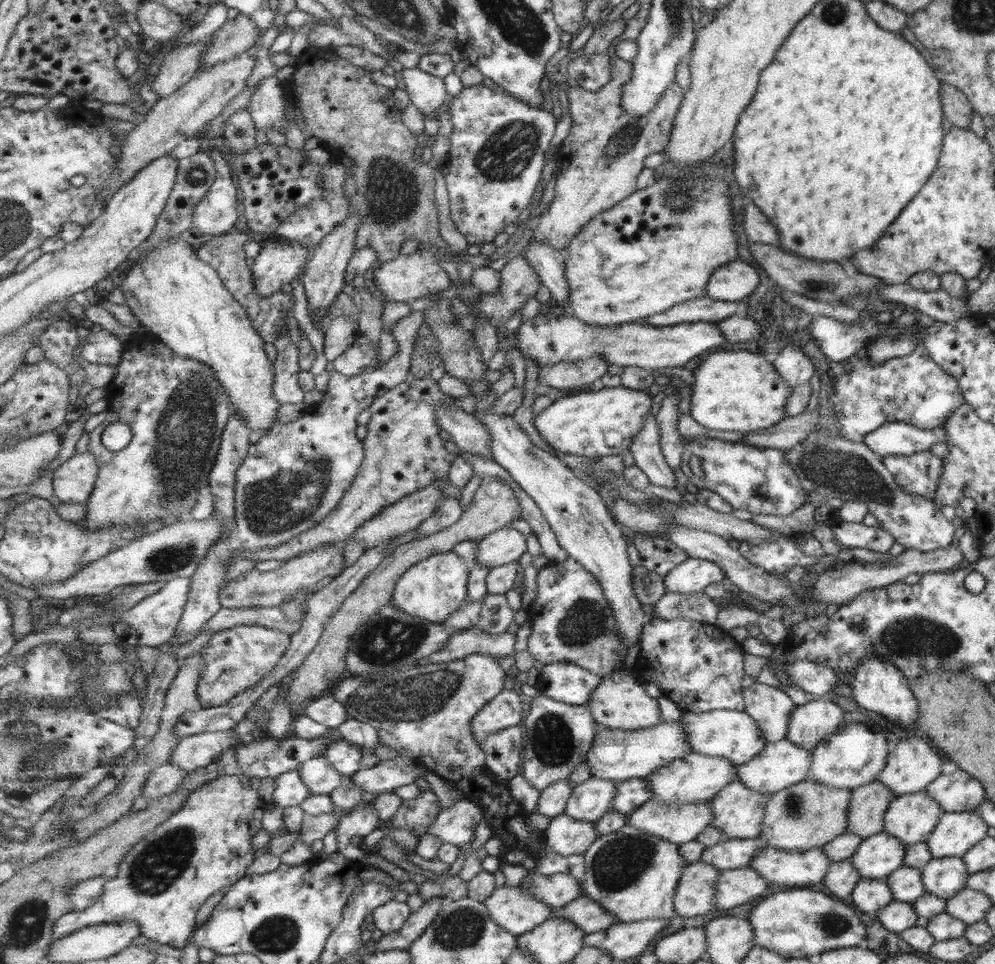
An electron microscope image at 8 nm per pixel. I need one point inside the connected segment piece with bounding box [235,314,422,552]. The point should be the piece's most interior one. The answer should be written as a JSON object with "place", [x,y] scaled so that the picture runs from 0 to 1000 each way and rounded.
{"place":[297,494]}

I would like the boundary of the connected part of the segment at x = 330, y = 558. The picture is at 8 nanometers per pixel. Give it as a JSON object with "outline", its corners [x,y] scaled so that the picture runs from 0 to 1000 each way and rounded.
{"outline":[[[325,565],[317,572],[309,573],[301,578],[287,583],[274,593],[260,593],[254,591],[234,600],[226,610],[220,614],[220,620],[224,630],[231,632],[247,632],[250,630],[277,630],[282,629],[284,622],[290,616],[296,616],[303,608],[313,608],[313,606],[326,606],[327,602],[339,600],[343,593],[348,591],[347,566],[327,566]]]}

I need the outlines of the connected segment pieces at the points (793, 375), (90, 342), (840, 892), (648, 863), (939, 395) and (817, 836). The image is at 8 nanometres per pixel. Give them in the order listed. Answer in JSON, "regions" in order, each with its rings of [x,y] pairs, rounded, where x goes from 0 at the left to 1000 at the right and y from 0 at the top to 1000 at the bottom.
{"regions":[[[[794,355],[782,364],[781,370],[775,376],[775,379],[795,402],[812,395],[819,384],[815,373],[805,365],[805,361]]],[[[101,342],[91,343],[87,351],[81,352],[77,363],[88,377],[119,380],[124,369],[123,360],[114,346]]],[[[855,889],[839,893],[831,898],[831,907],[827,909],[825,916],[831,920],[834,929],[849,932],[855,927],[859,915],[865,911],[863,904],[855,896]]],[[[630,856],[602,868],[588,885],[588,927],[620,949],[620,956],[633,957],[679,949],[678,927],[691,898],[684,878]]],[[[924,353],[914,367],[893,371],[883,380],[871,369],[865,372],[860,368],[851,371],[848,381],[837,376],[831,376],[830,380],[837,396],[833,415],[843,439],[845,454],[857,459],[866,459],[871,449],[897,437],[923,445],[943,443],[962,421],[971,418],[964,397],[936,373]]],[[[819,810],[800,811],[773,824],[767,836],[766,861],[762,867],[769,870],[773,879],[786,883],[825,879],[840,866],[850,863],[853,828],[855,818],[834,816]]]]}

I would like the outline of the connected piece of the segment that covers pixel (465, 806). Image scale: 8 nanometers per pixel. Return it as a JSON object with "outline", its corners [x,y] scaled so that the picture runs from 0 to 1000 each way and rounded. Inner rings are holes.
{"outline":[[[464,828],[455,836],[443,839],[431,859],[431,865],[437,865],[446,874],[461,878],[476,870],[479,855],[487,850],[487,838],[479,832]]]}

